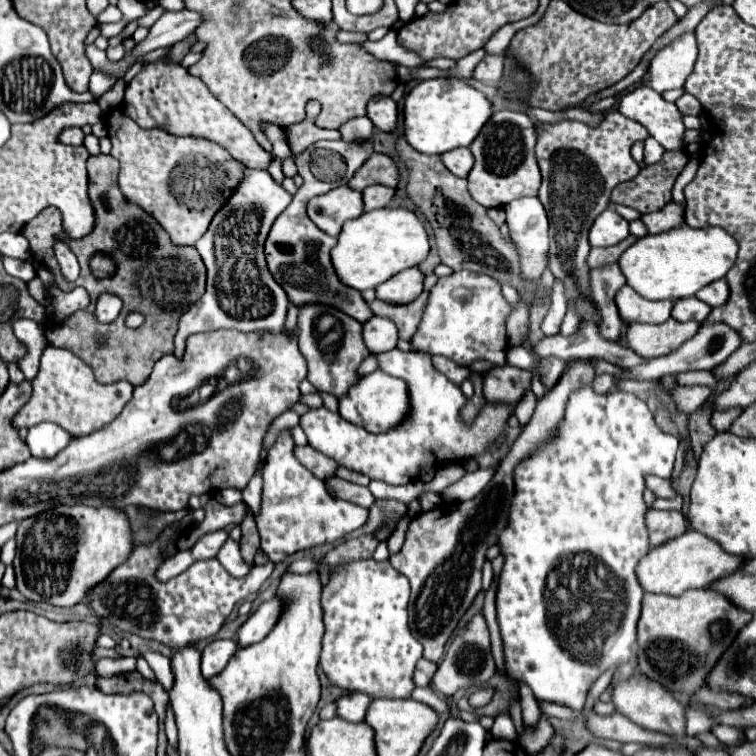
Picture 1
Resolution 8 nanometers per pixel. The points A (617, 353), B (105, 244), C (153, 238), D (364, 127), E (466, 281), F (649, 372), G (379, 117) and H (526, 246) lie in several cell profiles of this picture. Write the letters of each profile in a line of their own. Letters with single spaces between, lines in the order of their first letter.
A
B C
D
E
F
G
H

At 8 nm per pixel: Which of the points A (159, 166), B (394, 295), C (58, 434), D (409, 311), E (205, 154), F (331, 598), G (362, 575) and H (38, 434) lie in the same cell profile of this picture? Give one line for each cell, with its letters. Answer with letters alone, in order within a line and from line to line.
A E
B
C H
D
F G

